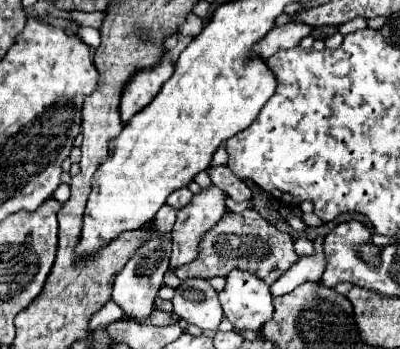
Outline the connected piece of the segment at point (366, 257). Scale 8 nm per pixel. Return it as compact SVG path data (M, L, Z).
M373 243L361 245L361 247L357 249L357 255L359 255L363 261L369 261L369 265L379 265L379 247L373 245Z

